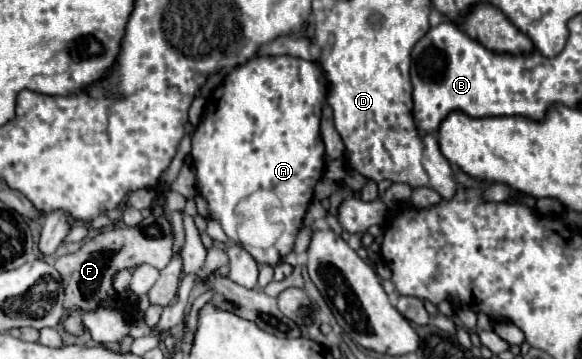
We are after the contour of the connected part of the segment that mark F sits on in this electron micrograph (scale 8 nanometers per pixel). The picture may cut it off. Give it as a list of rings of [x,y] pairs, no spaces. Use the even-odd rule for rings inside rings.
[[[150,216],[136,228],[120,226],[120,228],[106,230],[106,232],[98,234],[96,238],[92,238],[90,242],[86,242],[76,254],[56,258],[54,268],[58,270],[60,278],[66,284],[64,308],[70,312],[70,316],[64,324],[66,330],[70,334],[82,334],[82,320],[78,316],[78,310],[92,312],[92,310],[96,310],[96,304],[102,298],[114,296],[114,290],[112,290],[114,272],[126,270],[126,268],[132,268],[132,266],[144,264],[144,262],[150,262],[152,266],[162,270],[172,260],[172,256],[174,256],[172,224],[166,220],[166,216],[160,216],[160,218]]]

